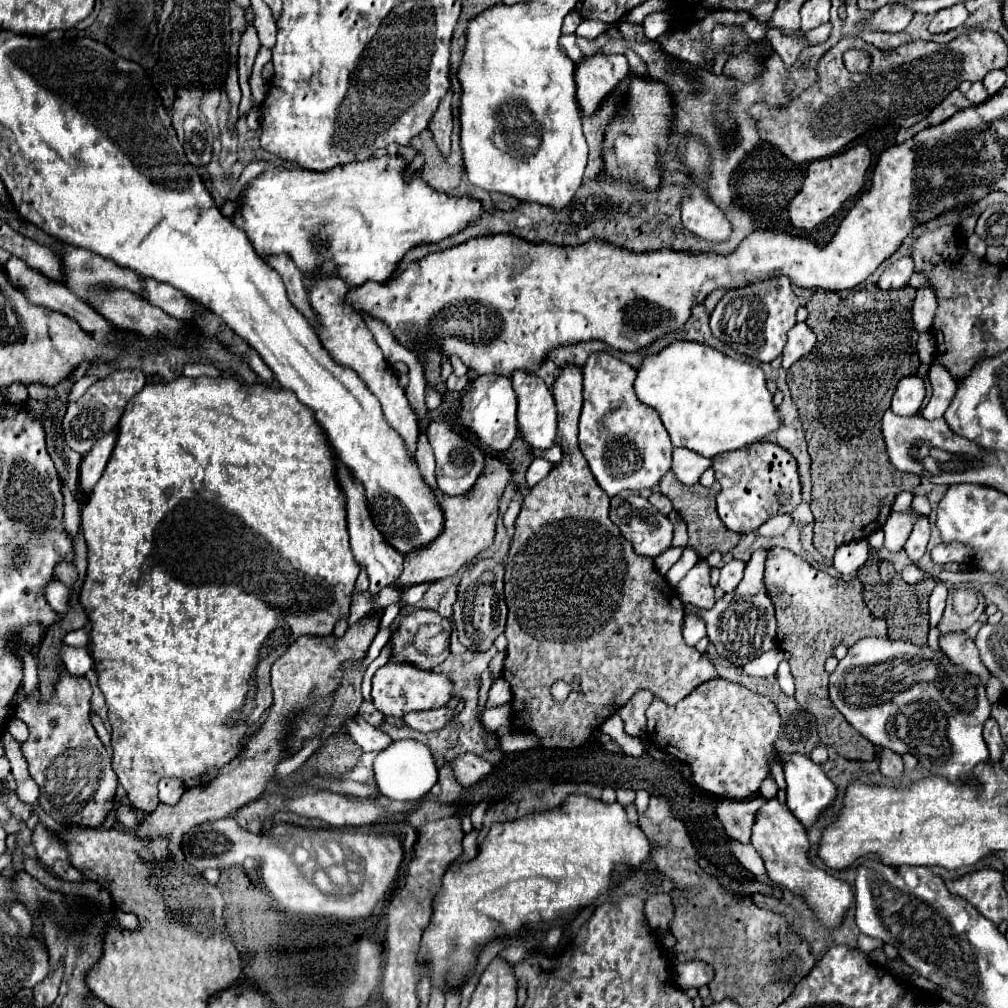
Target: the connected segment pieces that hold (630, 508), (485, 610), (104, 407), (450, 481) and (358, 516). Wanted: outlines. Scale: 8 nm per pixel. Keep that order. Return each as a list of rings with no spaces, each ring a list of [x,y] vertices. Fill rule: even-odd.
[[[618,494],[610,498],[610,518],[620,528],[622,536],[632,544],[638,554],[656,558],[660,552],[670,548],[672,542],[672,522],[660,514],[646,498],[638,494]]]
[[[482,558],[474,560],[468,564],[466,572],[462,574],[460,586],[458,586],[458,598],[454,602],[454,624],[458,630],[458,640],[462,646],[466,646],[472,652],[486,652],[494,640],[504,632],[506,628],[506,602],[504,602],[504,566],[498,564],[492,558]]]
[[[114,370],[110,376],[90,386],[82,398],[78,398],[68,406],[68,412],[64,416],[64,438],[68,446],[82,456],[90,452],[94,440],[102,438],[118,424],[128,400],[134,394],[138,394],[144,388],[144,384],[146,384],[146,374],[142,370]]]
[[[442,418],[442,420],[432,422],[428,426],[426,436],[428,436],[430,446],[434,450],[434,456],[436,456],[436,478],[438,478],[440,490],[448,496],[462,496],[468,490],[472,490],[472,486],[476,484],[476,480],[482,474],[484,464],[486,464],[484,454],[476,446],[472,446],[460,432],[456,432],[452,428],[450,418]]]
[[[336,458],[336,478],[338,478],[338,486],[340,486],[342,494],[346,496],[346,512],[348,512],[346,520],[348,520],[348,534],[350,534],[350,546],[352,546],[354,558],[356,558],[358,564],[364,564],[366,570],[368,570],[368,578],[370,578],[368,590],[378,592],[386,586],[392,586],[392,582],[396,582],[396,578],[400,576],[404,556],[384,540],[384,536],[380,534],[380,530],[372,522],[368,502],[366,502],[366,496],[364,496],[364,486],[358,480],[354,480],[350,470],[338,458]]]

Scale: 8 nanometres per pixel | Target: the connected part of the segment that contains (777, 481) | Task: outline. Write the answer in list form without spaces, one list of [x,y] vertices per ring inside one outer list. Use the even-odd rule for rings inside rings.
[[[754,442],[744,450],[734,450],[714,458],[716,480],[722,490],[716,496],[718,514],[724,526],[732,532],[752,532],[768,518],[784,512],[794,512],[800,504],[798,466],[790,452],[770,442]]]

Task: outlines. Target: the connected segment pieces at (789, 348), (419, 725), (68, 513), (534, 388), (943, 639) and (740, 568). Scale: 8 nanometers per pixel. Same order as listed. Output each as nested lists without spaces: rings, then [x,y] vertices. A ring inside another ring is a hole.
[[[796,322],[796,326],[788,332],[788,342],[782,352],[782,368],[788,370],[798,358],[808,354],[816,344],[816,336],[804,322]]]
[[[460,700],[456,710],[450,708],[436,708],[436,710],[426,710],[426,712],[410,712],[402,720],[408,728],[418,730],[418,732],[432,732],[444,728],[448,722],[452,722],[452,716],[456,716],[464,707],[464,701]]]
[[[62,488],[62,494],[64,494],[64,504],[66,504],[66,510],[64,510],[64,520],[62,520],[62,526],[64,526],[64,532],[70,532],[70,536],[78,534],[78,524],[80,524],[80,506],[76,502],[76,498],[70,494],[70,490]]]
[[[516,370],[512,384],[518,394],[518,424],[532,448],[550,448],[556,434],[556,404],[550,388],[534,372]]]
[[[950,632],[940,636],[940,648],[948,654],[948,658],[960,666],[964,666],[968,672],[978,674],[982,682],[988,682],[988,668],[982,664],[978,656],[978,648],[974,644],[974,638],[968,632]]]
[[[732,560],[732,562],[724,564],[724,566],[720,568],[718,586],[720,586],[724,592],[734,590],[734,588],[738,586],[742,574],[744,574],[744,566],[746,566],[746,562],[742,562],[742,560]]]

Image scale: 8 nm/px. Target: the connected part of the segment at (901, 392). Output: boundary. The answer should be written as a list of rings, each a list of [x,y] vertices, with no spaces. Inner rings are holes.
[[[908,376],[902,378],[896,386],[896,392],[892,396],[892,410],[898,416],[914,416],[918,414],[922,400],[924,400],[926,388],[922,378],[918,376]]]

